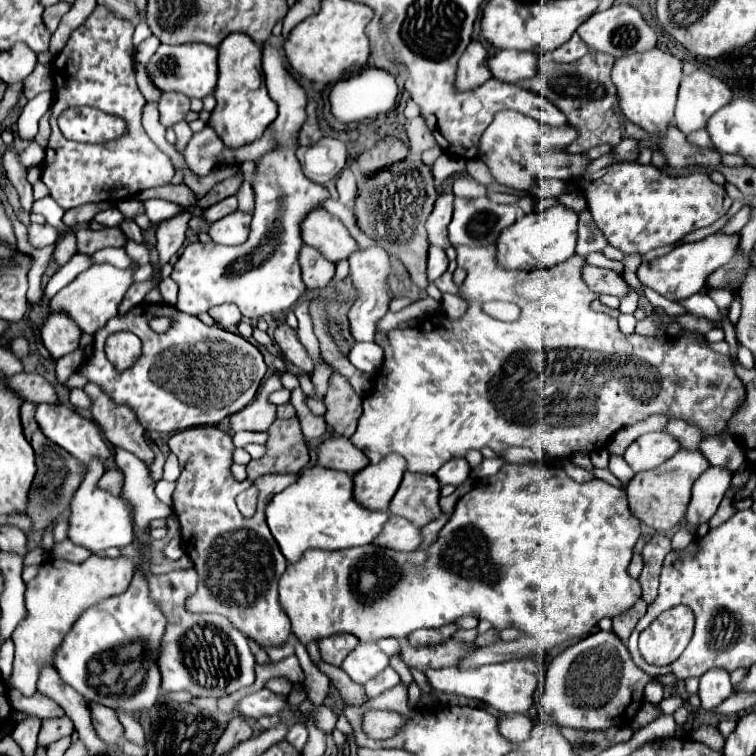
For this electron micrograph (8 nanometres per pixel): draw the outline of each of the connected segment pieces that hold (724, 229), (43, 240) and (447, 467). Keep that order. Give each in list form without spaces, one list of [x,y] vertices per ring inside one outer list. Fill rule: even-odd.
[[[743,206],[733,218],[727,220],[727,224],[721,226],[721,230],[717,230],[717,232],[721,232],[721,234],[737,234],[739,228],[747,222],[747,216],[749,216],[749,206]]]
[[[29,224],[27,226],[27,240],[33,248],[43,248],[49,244],[55,244],[57,230],[49,224]]]
[[[451,458],[449,462],[445,462],[445,464],[439,468],[439,472],[437,472],[435,476],[437,476],[437,480],[439,480],[441,484],[459,486],[459,484],[463,484],[463,482],[467,480],[469,472],[471,472],[471,468],[469,468],[469,464],[467,464],[465,458]]]

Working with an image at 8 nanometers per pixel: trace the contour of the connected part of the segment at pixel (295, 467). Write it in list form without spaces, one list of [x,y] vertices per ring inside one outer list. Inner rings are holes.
[[[297,418],[275,420],[269,428],[267,454],[261,460],[247,464],[247,478],[255,480],[259,474],[299,474],[309,464],[309,450]]]

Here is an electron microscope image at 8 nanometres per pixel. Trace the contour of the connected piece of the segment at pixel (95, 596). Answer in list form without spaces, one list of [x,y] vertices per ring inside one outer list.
[[[89,556],[81,564],[65,562],[65,560],[45,560],[33,580],[25,586],[25,608],[27,614],[23,622],[19,622],[17,632],[13,634],[15,642],[15,660],[13,672],[7,682],[9,690],[19,690],[25,696],[37,692],[39,666],[51,664],[51,652],[59,646],[59,640],[71,630],[71,624],[93,604],[99,604],[105,598],[123,594],[133,578],[135,560],[133,558],[99,558]]]

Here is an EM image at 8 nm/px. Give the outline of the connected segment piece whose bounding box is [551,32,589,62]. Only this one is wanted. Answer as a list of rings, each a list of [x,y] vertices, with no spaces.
[[[575,32],[563,46],[559,46],[557,50],[553,50],[551,56],[553,56],[553,60],[559,60],[559,62],[573,62],[573,60],[583,58],[587,52],[589,52],[587,44]]]

